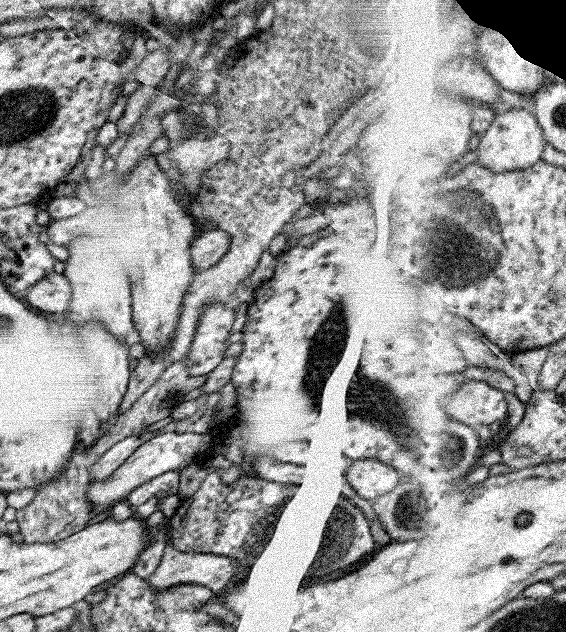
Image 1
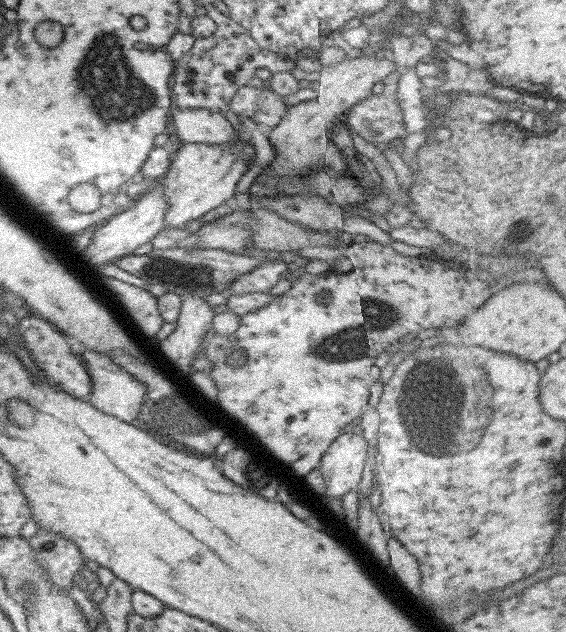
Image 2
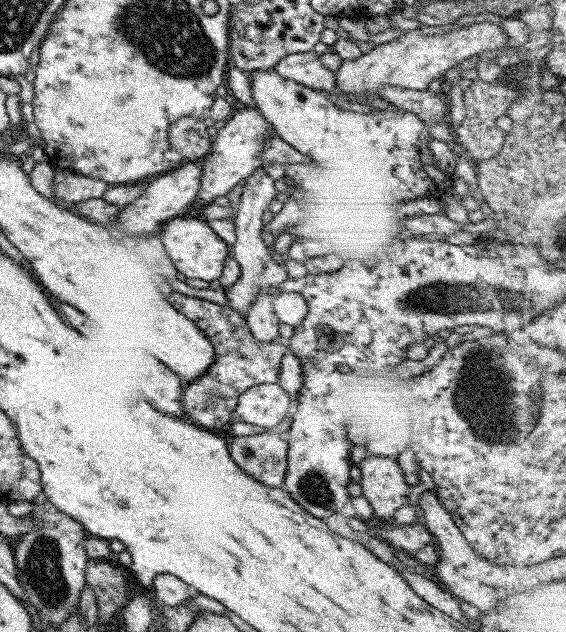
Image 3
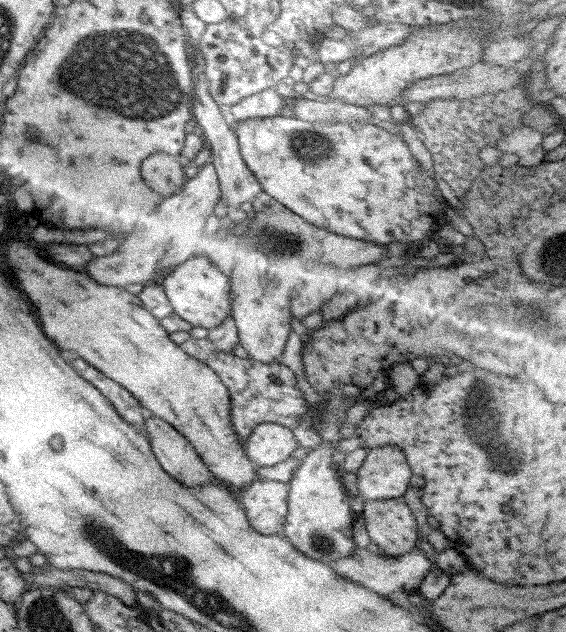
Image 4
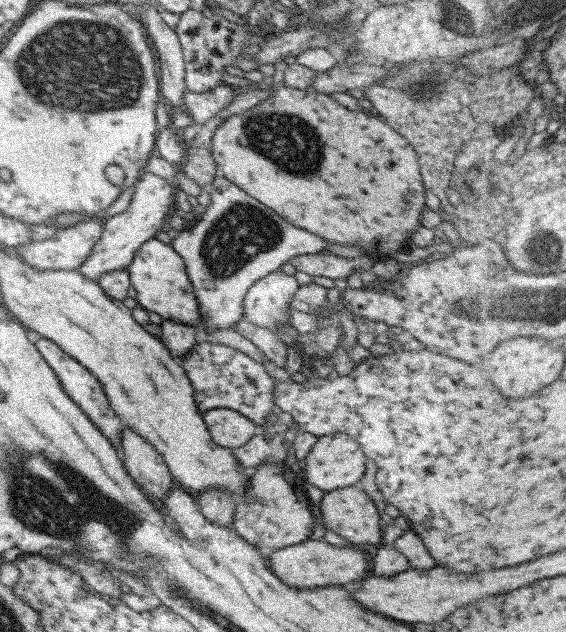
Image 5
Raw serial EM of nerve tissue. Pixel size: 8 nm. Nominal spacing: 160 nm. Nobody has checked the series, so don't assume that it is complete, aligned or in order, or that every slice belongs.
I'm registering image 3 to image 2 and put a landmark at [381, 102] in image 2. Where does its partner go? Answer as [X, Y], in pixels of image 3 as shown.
[440, 93]

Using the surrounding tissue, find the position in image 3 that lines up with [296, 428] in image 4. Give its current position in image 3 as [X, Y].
[293, 390]

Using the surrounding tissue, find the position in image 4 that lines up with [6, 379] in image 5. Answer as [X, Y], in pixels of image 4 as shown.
[48, 399]

